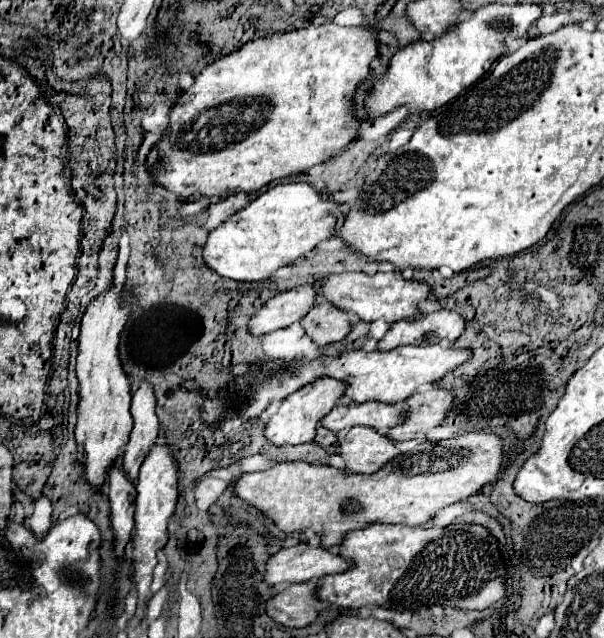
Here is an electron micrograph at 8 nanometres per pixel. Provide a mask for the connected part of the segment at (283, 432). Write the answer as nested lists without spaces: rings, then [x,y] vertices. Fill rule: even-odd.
[[[321,378],[305,388],[301,388],[299,392],[293,392],[291,396],[285,398],[285,402],[279,406],[279,410],[269,418],[263,434],[265,438],[273,444],[273,446],[297,446],[297,444],[305,444],[305,442],[313,442],[315,438],[315,430],[319,426],[319,420],[337,404],[337,400],[341,398],[345,390],[345,384],[341,384],[339,380],[333,378]]]

